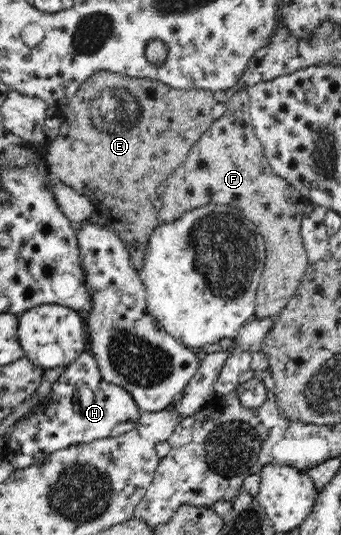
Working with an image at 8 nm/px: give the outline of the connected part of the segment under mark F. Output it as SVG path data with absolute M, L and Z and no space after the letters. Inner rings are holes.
M247 89L235 92L226 102L226 111L221 117L214 119L209 129L189 149L185 161L179 164L165 180L167 186L162 195L162 207L159 218L164 222L172 222L191 209L209 204L232 205L243 210L249 221L252 221L263 236L266 245L266 262L260 275L257 288L253 316L259 320L274 318L299 287L307 266L310 264L306 249L300 236L300 221L307 201L286 179L278 176L265 157L265 152L255 133L250 118L250 95Z

